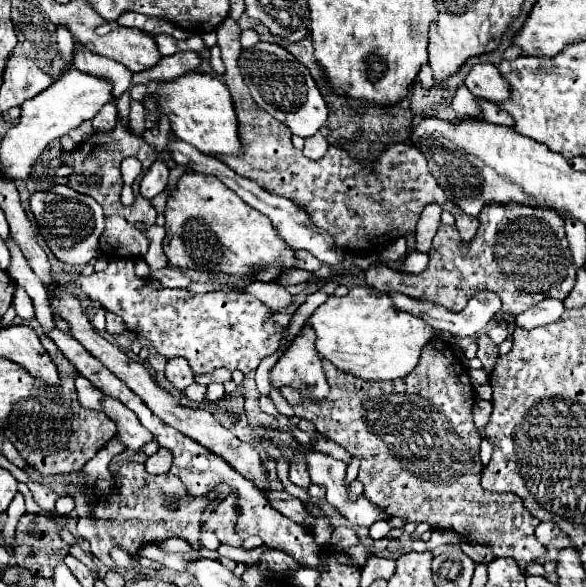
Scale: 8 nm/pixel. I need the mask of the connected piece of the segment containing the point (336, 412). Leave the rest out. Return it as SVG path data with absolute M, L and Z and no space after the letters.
M432 339L430 343L424 345L422 349L422 355L420 355L420 361L416 365L416 369L412 373L408 373L406 377L400 377L400 379L392 379L392 381L360 381L360 379L354 379L354 377L348 377L346 373L340 373L332 363L328 361L322 361L324 365L324 373L328 377L328 383L330 383L330 395L328 395L328 401L324 403L312 403L308 399L292 399L292 389L282 389L282 395L286 397L286 401L292 405L294 409L294 415L298 415L300 419L308 419L314 423L314 427L318 429L320 435L332 439L334 443L342 445L352 457L356 457L360 461L360 473L358 473L358 479L362 481L364 485L364 497L374 503L376 507L380 507L386 515L390 517L400 517L404 519L406 523L430 523L434 529L450 529L450 531L456 531L458 535L466 535L466 537L472 537L474 541L478 541L480 545L488 547L496 557L512 557L518 561L518 565L522 569L528 567L528 563L532 563L536 557L544 555L548 549L536 539L534 535L534 529L538 527L540 521L536 521L536 517L532 517L528 513L528 509L524 509L524 503L520 501L520 497L516 497L516 493L492 493L492 491L486 491L482 489L480 485L480 471L482 471L482 461L480 461L480 437L478 437L478 429L472 421L472 407L474 407L474 389L472 389L472 383L470 383L470 377L466 375L466 367L460 363L460 359L456 357L456 353L452 351L452 347L442 341L442 339Z

